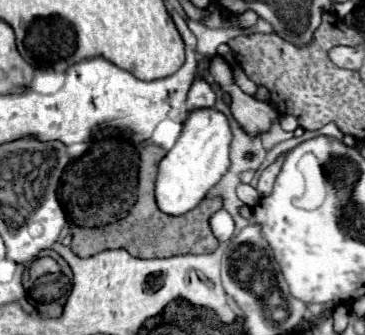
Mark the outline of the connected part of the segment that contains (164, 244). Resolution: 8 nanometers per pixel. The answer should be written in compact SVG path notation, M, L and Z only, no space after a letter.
M143 143L139 147L141 155L141 167L139 167L139 199L135 207L129 211L129 215L117 223L111 223L101 229L87 229L87 227L75 227L73 229L73 241L71 249L79 257L91 257L99 251L105 249L115 249L123 247L127 249L133 257L141 259L155 259L155 257L171 257L171 255L187 255L187 253L211 253L219 247L219 241L215 239L209 219L215 211L223 207L221 197L207 197L203 199L195 209L191 209L185 215L173 217L173 215L163 215L155 203L155 177L157 177L157 165L159 161L167 155L165 149L153 145L153 143Z

